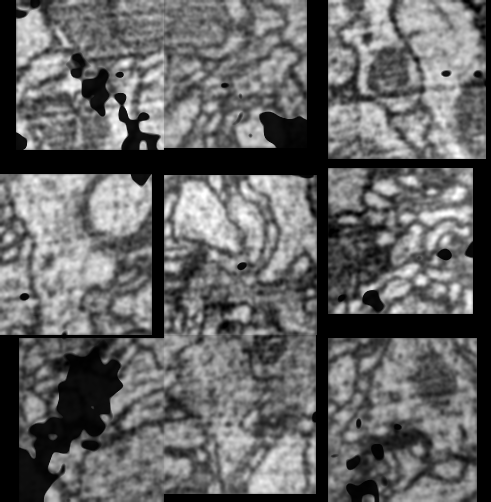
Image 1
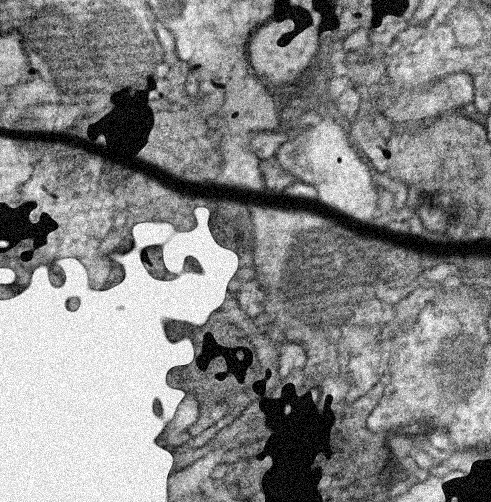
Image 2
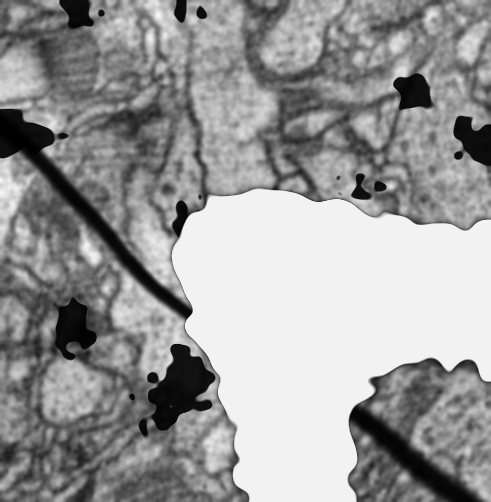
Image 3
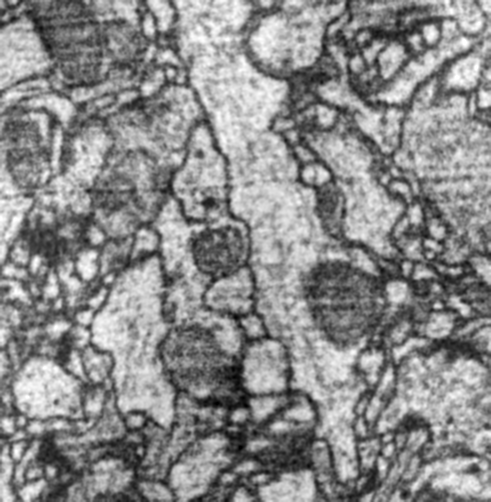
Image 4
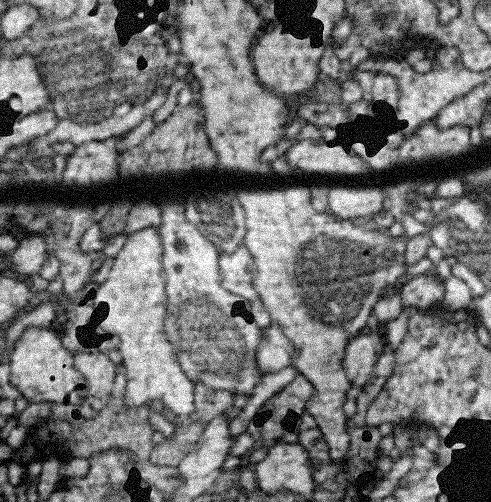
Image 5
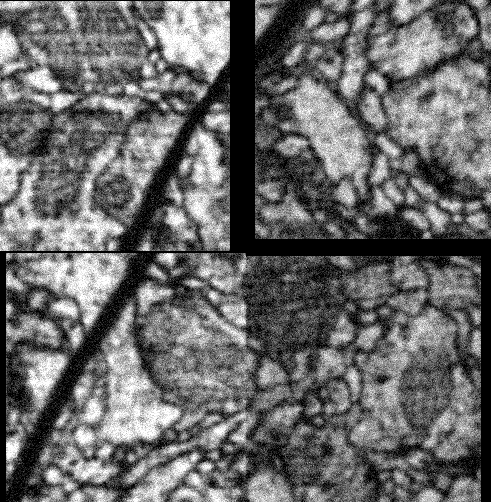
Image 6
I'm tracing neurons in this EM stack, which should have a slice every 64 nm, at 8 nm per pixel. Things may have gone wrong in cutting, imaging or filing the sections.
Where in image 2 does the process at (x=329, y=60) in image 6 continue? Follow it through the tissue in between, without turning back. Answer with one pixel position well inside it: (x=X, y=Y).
(x=350, y=102)

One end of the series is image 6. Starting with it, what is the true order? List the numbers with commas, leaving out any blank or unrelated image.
6, 2, 1, 5, 4, 3

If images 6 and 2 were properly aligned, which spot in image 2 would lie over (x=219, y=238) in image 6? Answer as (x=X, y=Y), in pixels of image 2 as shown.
(x=265, y=226)

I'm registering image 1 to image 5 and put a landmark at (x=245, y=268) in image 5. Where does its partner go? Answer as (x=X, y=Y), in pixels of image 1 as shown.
(x=419, y=118)

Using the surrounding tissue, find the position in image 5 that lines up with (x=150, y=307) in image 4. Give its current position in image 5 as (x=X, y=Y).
(x=158, y=279)

